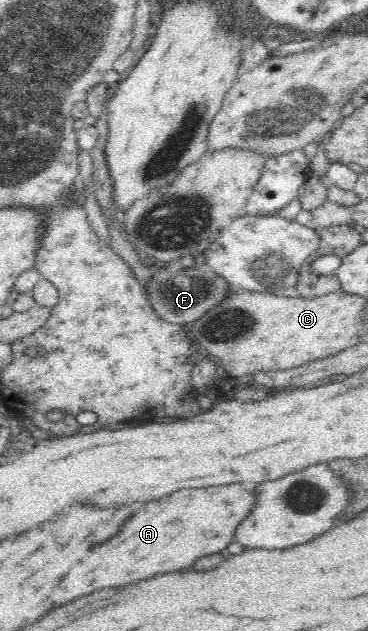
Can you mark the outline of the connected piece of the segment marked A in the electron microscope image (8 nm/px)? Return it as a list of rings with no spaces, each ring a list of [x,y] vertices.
[[[220,485],[204,489],[180,489],[168,497],[140,507],[120,529],[120,533],[90,551],[88,561],[80,561],[60,583],[60,603],[90,595],[104,587],[122,587],[140,579],[150,579],[172,569],[190,567],[200,557],[218,553],[234,541],[234,533],[244,517],[254,509],[254,491],[242,485]]]

